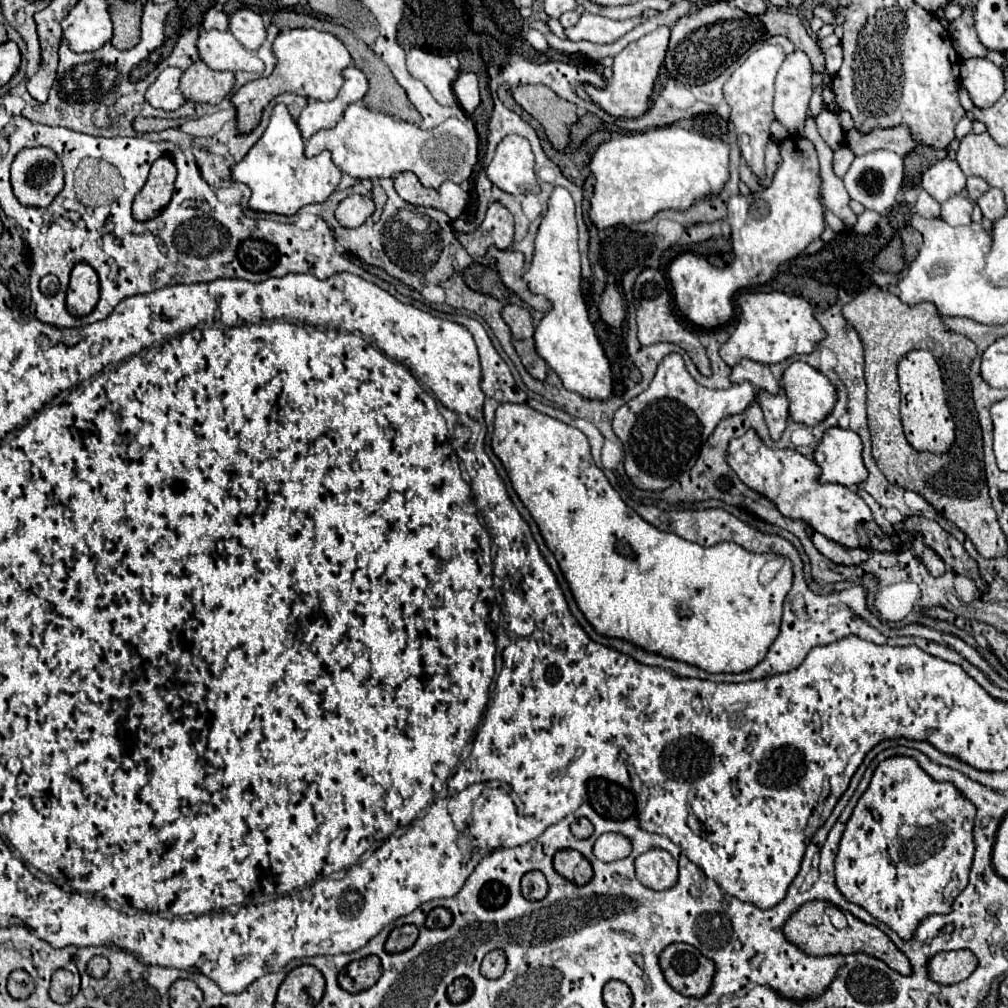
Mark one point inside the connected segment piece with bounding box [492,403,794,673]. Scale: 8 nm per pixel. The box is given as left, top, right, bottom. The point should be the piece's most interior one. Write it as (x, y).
(705, 606)

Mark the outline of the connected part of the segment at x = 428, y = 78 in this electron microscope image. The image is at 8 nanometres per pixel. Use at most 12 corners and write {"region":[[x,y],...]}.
{"region":[[412,49],[408,71],[440,105],[456,103],[455,53]]}

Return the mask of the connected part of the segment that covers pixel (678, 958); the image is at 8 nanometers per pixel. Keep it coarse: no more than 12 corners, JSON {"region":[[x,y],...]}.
{"region":[[686,943],[666,947],[660,967],[686,997],[704,997],[714,963]]}

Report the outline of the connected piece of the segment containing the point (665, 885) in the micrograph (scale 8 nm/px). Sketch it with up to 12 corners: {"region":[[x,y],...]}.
{"region":[[664,849],[636,857],[638,881],[654,891],[678,881],[678,863]]}

